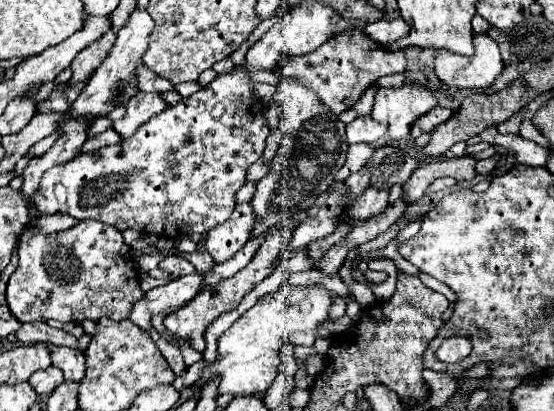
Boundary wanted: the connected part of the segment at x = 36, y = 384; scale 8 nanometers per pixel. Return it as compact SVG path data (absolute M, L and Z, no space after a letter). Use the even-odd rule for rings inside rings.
M48 367L30 377L30 385L36 389L38 395L50 395L60 383L64 381L64 375L58 367Z

